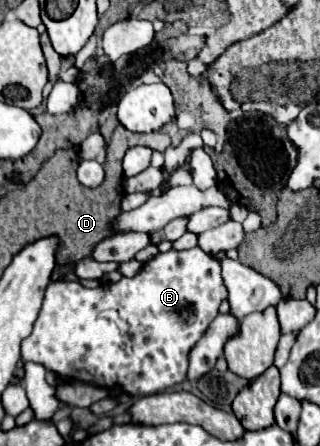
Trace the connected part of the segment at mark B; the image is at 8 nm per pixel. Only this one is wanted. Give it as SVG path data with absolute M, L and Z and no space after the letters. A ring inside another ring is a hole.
M198 246L182 252L170 250L166 254L158 254L148 260L134 278L122 278L116 284L86 288L80 282L52 282L46 288L44 304L38 320L34 322L32 334L22 342L22 360L38 362L64 378L74 378L110 390L120 388L132 396L156 394L180 384L186 378L188 352L204 334L208 324L218 316L218 308L226 298L228 290L224 288L220 262ZM104 310L116 310L128 324L128 330L116 334L96 334L98 318Z

